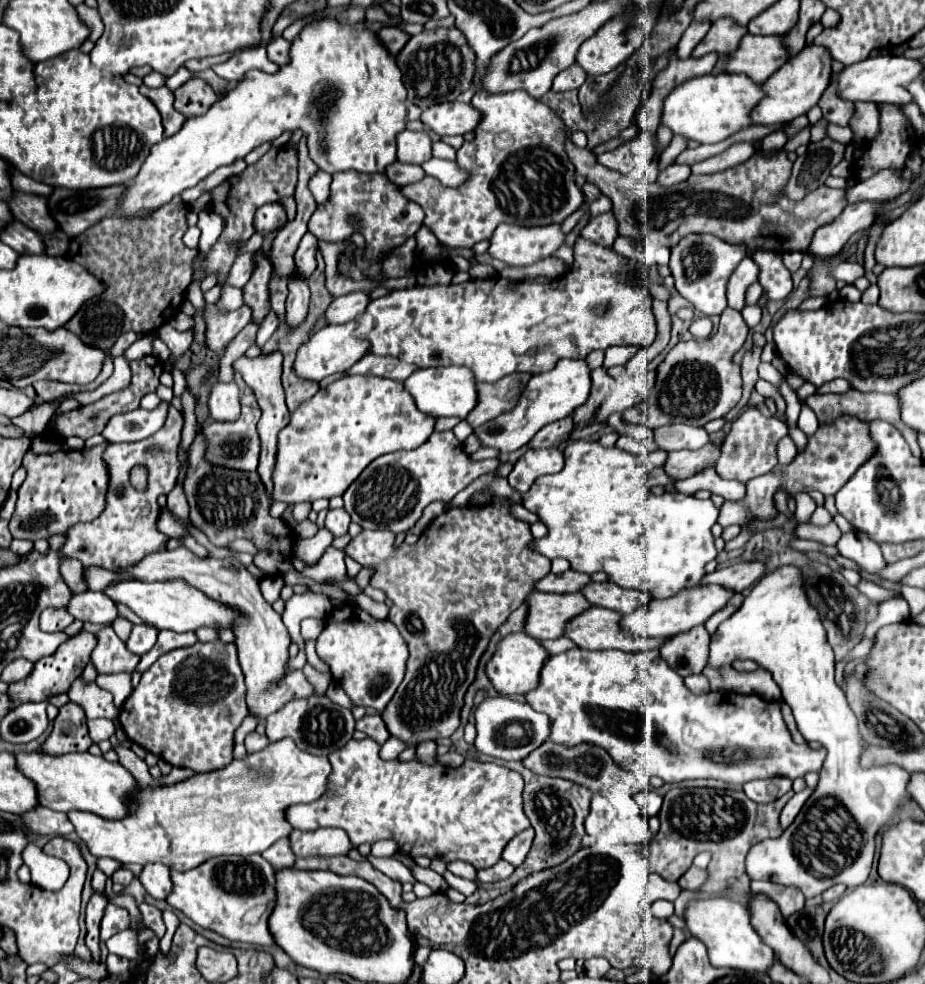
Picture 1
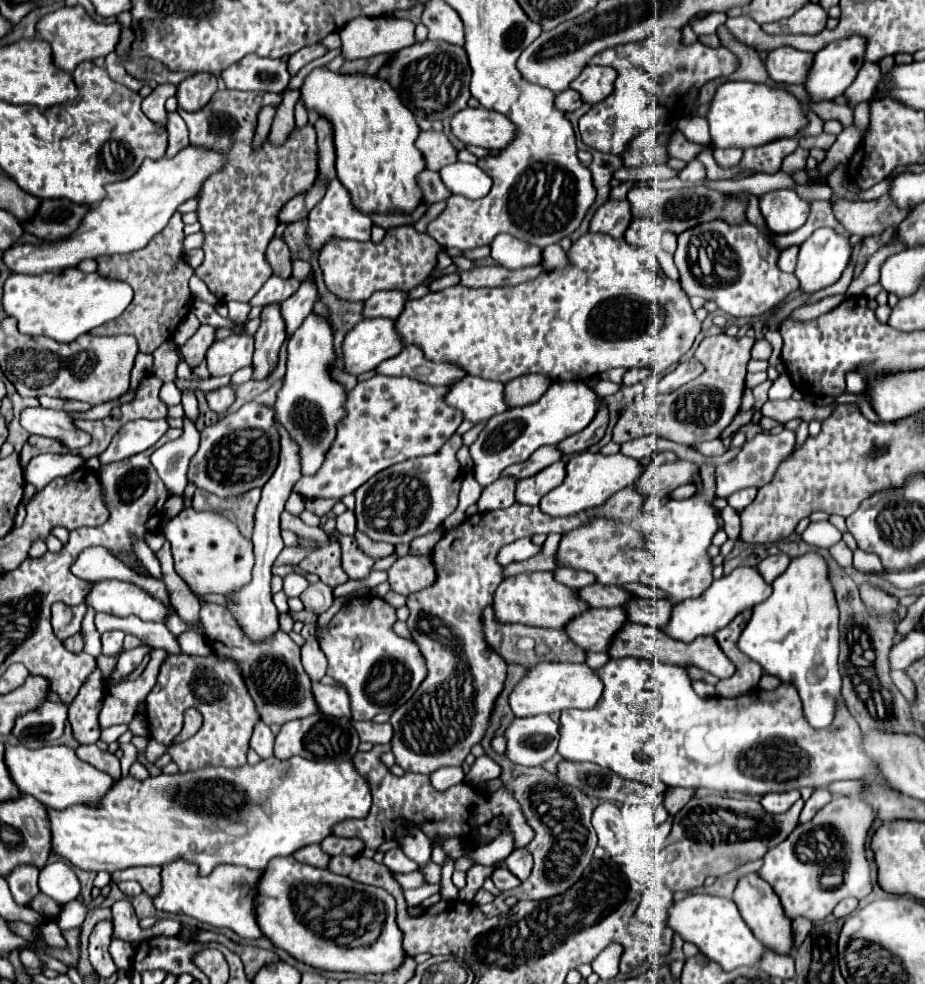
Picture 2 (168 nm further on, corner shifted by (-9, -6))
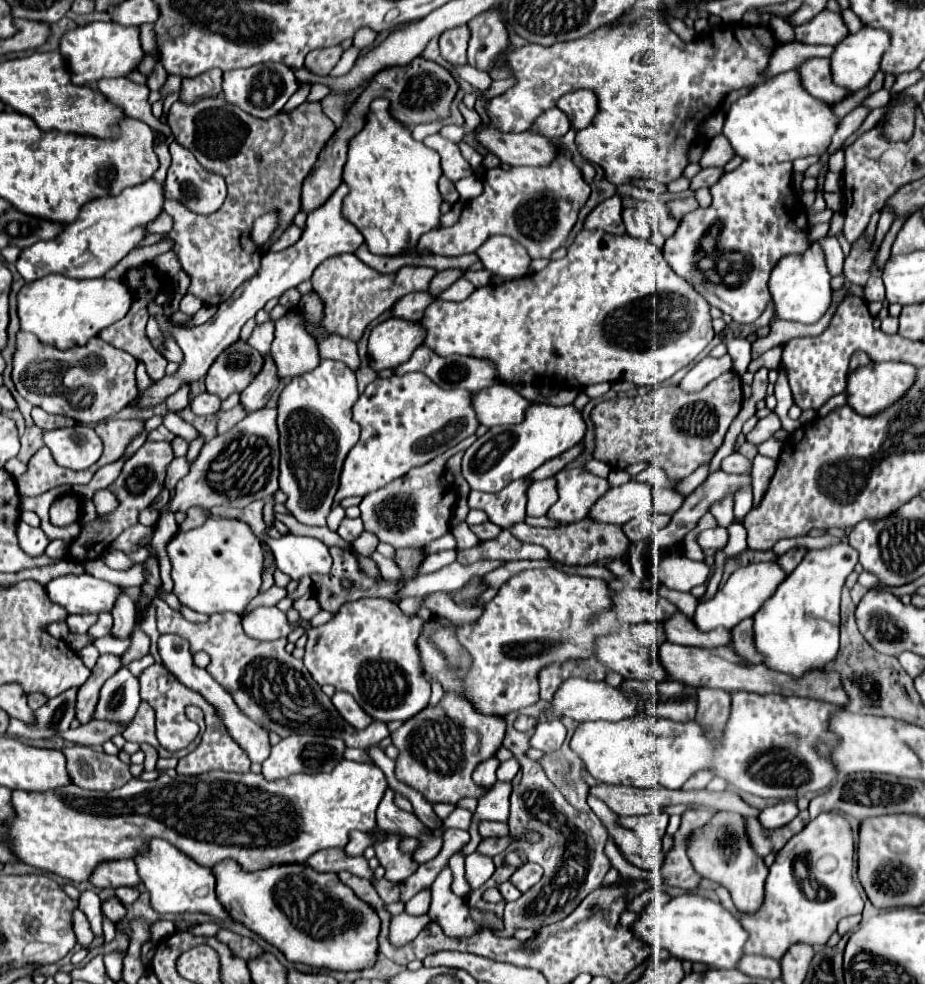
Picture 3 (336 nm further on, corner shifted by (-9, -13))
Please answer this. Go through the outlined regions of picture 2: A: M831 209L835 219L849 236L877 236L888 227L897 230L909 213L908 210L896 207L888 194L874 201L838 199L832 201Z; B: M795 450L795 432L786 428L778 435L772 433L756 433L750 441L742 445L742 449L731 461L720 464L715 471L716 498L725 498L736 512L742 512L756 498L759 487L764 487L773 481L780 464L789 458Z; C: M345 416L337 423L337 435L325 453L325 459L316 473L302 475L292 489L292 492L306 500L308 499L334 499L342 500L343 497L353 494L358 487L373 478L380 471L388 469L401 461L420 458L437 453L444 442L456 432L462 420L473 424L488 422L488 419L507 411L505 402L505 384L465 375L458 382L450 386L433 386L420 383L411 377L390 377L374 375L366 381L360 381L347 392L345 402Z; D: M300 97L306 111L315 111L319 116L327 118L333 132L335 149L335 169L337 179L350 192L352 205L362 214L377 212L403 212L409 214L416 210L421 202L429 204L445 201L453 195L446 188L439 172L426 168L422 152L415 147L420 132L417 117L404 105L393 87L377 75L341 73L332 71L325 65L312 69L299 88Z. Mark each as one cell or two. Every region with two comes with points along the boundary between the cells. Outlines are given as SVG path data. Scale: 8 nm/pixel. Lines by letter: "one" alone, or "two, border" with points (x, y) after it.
A: one
B: two, border (756, 490), (749, 486), (736, 490), (724, 497)
C: two, border (447, 386), (443, 395), (444, 401), (449, 406), (459, 410), (464, 419)
D: two, border (425, 168), (416, 176), (416, 183), (423, 201)

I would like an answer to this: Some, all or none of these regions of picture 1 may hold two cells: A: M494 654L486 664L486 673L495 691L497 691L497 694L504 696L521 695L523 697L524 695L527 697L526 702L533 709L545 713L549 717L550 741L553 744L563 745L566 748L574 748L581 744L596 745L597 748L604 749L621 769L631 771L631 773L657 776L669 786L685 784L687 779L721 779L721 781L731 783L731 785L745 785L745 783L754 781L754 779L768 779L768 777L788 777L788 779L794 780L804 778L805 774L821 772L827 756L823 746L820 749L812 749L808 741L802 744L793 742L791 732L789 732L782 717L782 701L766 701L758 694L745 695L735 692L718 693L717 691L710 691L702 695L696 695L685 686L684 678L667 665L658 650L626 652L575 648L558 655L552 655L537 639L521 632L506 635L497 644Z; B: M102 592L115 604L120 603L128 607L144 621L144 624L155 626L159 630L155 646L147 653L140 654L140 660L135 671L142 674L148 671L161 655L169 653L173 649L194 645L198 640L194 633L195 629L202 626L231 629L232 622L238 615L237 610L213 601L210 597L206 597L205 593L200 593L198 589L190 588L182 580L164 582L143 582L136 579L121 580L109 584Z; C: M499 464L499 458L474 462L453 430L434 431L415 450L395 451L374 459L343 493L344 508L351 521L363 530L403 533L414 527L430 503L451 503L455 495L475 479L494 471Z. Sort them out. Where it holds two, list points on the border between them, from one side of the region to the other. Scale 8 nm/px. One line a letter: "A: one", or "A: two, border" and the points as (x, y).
A: two, border (552, 656), (543, 664), (539, 673), (539, 683), (527, 696)
B: two, border (159, 630), (176, 632), (193, 631)
C: one

